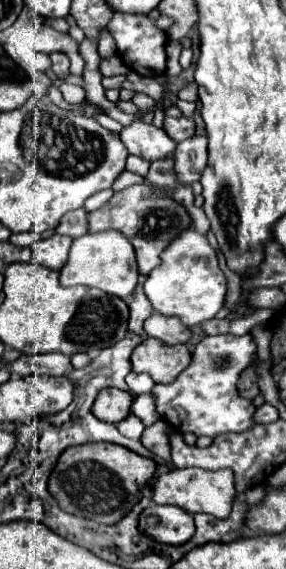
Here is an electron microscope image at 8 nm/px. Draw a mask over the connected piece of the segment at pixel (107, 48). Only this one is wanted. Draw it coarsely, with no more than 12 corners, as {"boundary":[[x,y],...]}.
{"boundary":[[107,29],[100,33],[98,53],[102,59],[116,55],[114,39]]}

